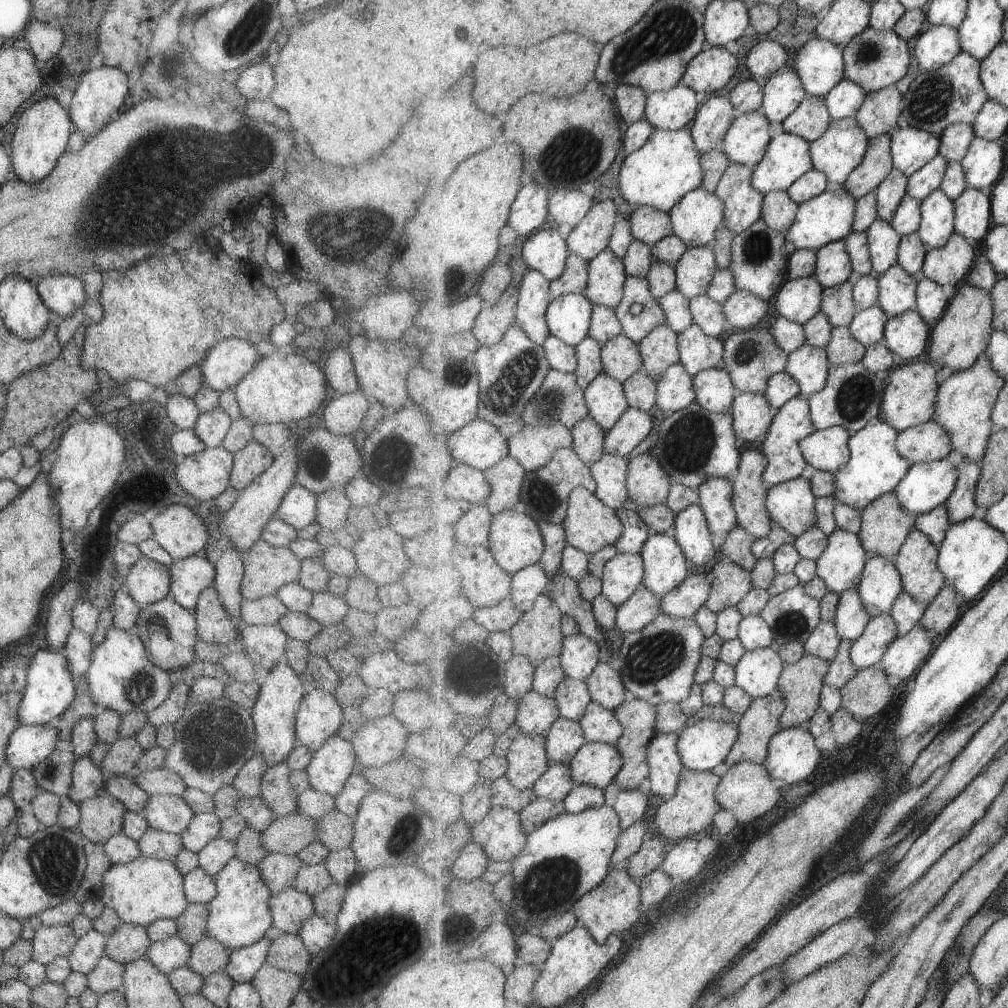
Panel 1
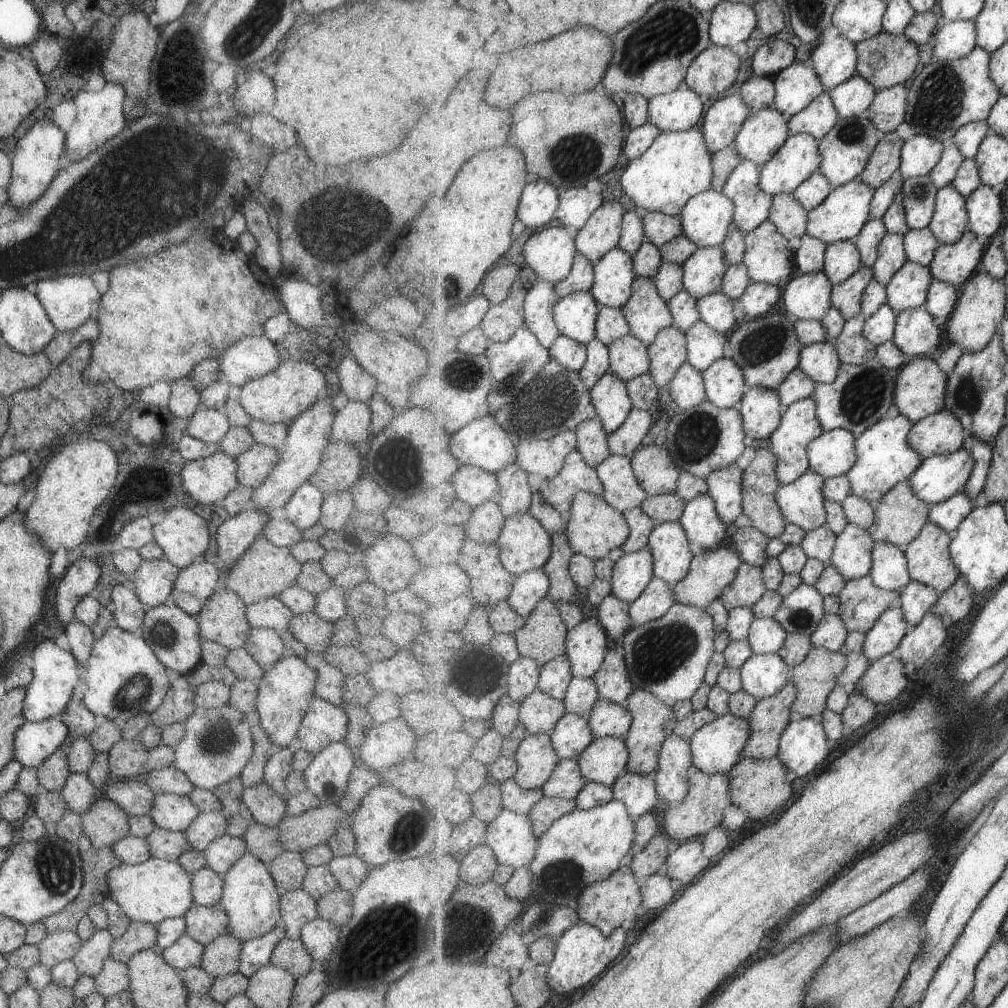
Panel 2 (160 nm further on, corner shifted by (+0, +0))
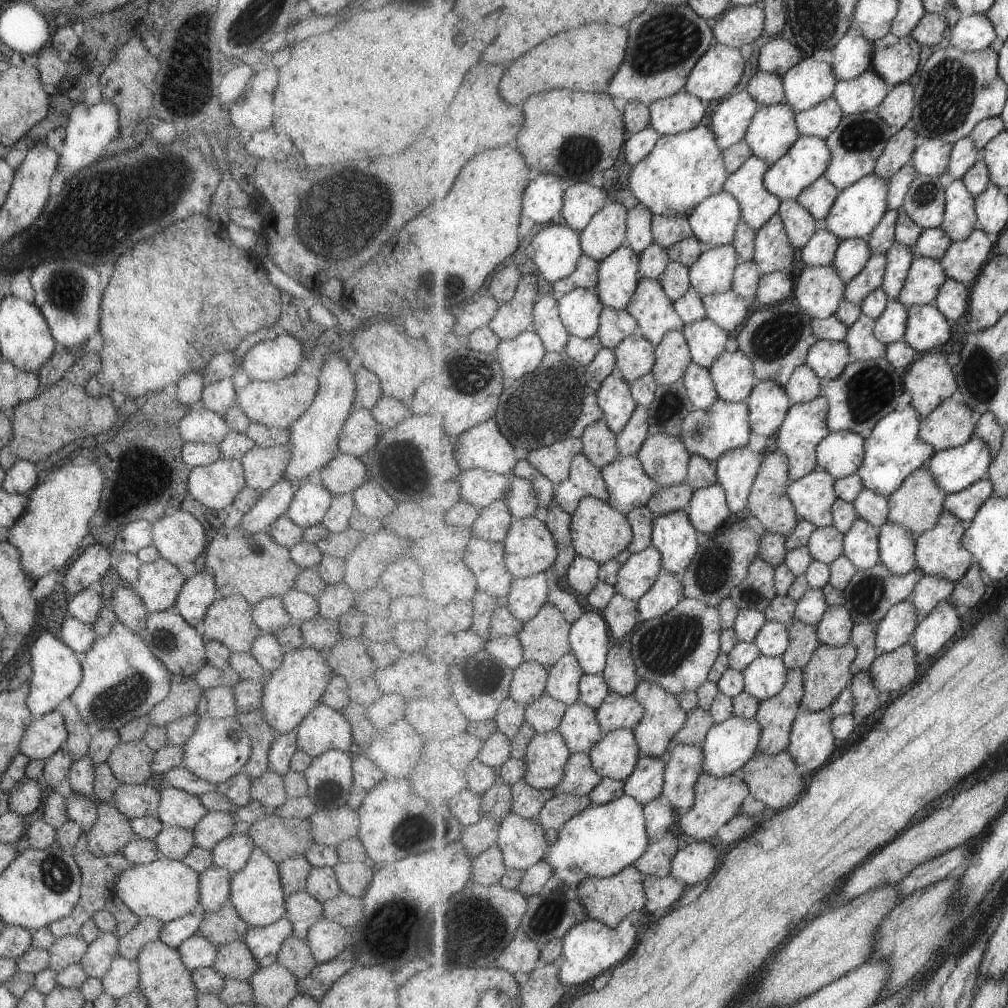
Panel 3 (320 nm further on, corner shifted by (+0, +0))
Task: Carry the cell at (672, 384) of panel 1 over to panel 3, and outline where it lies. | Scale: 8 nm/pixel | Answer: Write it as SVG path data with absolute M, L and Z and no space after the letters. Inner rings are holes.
M692 362L683 380L686 382L689 398L697 409L709 409L719 400L718 388L707 367Z

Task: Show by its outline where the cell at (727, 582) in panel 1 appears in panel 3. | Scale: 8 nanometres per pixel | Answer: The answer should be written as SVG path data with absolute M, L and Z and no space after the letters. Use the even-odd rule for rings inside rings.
M759 558L750 566L747 578L734 588L733 600L740 609L764 611L779 594L776 589L776 567Z

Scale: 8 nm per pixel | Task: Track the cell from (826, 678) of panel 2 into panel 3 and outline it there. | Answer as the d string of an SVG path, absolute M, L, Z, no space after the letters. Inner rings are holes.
M853 644L842 647L831 645L821 645L814 653L811 662L803 669L806 693L802 698L804 710L822 711L830 708L839 695L850 686L854 680L854 670L852 666L858 657L858 648Z

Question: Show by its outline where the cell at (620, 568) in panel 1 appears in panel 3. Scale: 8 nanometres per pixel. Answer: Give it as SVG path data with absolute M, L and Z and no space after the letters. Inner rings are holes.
M653 544L632 557L619 571L616 589L631 600L643 598L658 581L664 566L662 552Z

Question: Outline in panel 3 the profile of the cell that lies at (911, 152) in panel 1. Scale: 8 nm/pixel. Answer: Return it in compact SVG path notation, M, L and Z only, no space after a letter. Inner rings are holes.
M922 139L915 150L911 164L920 175L939 177L950 170L951 153L954 145L939 139Z

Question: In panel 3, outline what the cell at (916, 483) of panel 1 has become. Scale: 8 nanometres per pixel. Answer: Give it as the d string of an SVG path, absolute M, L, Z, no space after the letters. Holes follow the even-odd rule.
M975 434L969 442L954 449L936 451L927 467L948 494L958 493L988 478L994 464L994 448Z

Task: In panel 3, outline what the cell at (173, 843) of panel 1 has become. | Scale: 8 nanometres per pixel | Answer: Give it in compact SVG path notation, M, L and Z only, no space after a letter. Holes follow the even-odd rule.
M163 826L152 841L158 850L159 858L172 861L180 861L194 845L191 831L179 827Z

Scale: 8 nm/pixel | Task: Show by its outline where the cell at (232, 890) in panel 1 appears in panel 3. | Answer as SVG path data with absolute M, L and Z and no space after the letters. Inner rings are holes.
M255 847L241 870L230 878L228 902L235 912L247 923L248 927L264 927L286 914L284 900L278 875L277 863L273 862L260 848Z

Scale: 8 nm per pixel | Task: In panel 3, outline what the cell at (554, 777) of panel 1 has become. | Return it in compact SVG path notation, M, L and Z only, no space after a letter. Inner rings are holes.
M590 751L573 753L569 757L565 774L561 784L555 788L556 794L573 793L587 796L604 779L593 766Z

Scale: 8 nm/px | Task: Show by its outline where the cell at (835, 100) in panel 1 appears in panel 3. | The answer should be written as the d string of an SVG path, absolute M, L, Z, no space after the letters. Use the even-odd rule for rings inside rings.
M873 68L850 81L839 81L835 100L846 115L858 115L877 109L892 86Z

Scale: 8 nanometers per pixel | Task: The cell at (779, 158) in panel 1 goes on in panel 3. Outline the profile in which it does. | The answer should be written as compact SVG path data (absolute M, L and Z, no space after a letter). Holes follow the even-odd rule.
M802 135L791 147L789 153L780 161L770 166L767 171L765 184L771 194L782 200L798 200L799 195L821 178L831 166L832 152L826 139Z

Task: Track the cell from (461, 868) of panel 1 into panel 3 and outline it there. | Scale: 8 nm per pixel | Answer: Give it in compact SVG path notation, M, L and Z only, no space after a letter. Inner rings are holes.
M498 846L489 847L473 859L472 880L485 886L499 884L507 874L504 854Z

